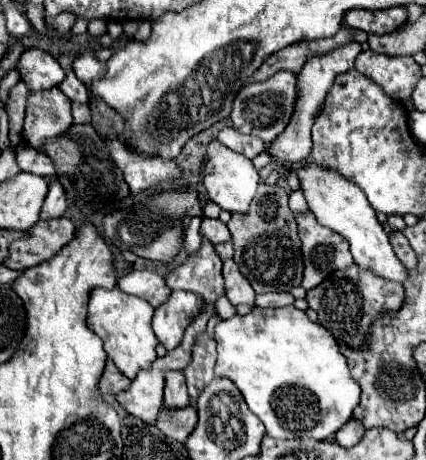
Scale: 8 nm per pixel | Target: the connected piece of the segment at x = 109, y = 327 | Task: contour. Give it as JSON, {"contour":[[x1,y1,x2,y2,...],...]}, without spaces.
{"contour":[[113,286,111,290,95,288,91,292,87,328,93,330,103,340,103,348,105,348,107,356,131,380,137,376,139,370,151,368,151,364,157,358,155,346,159,342,151,330,151,318,153,318,153,306,149,302,145,302,143,298,121,292,119,286]]}

